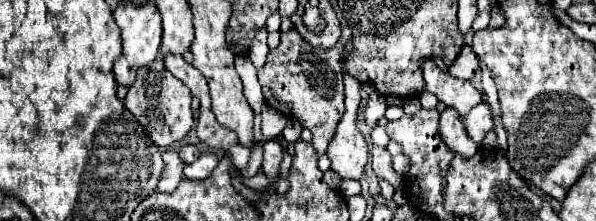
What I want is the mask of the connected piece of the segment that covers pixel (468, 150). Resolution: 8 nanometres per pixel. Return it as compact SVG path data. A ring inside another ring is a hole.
M445 108L441 112L441 120L439 120L439 130L441 130L441 138L443 142L447 142L447 146L451 150L455 150L457 154L461 154L463 158L471 158L477 152L477 144L469 138L469 134L465 132L465 124L463 124L463 116L455 110L455 108Z

